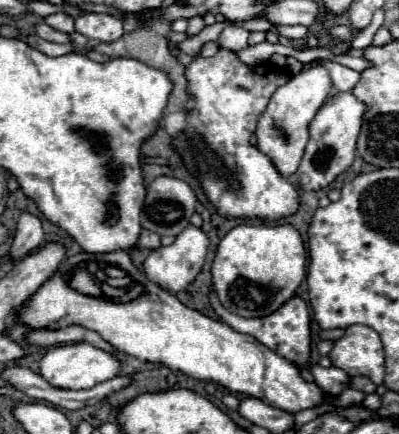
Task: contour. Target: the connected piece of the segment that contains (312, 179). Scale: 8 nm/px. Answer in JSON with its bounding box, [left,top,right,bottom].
[294,91,366,191]

